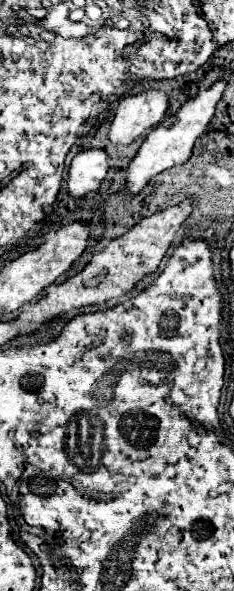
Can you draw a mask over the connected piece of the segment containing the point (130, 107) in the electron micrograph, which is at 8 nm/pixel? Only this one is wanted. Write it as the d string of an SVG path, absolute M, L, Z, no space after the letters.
M147 90L137 96L127 96L119 102L115 118L109 128L109 142L115 146L129 146L145 130L157 126L167 110L167 96L161 90Z

